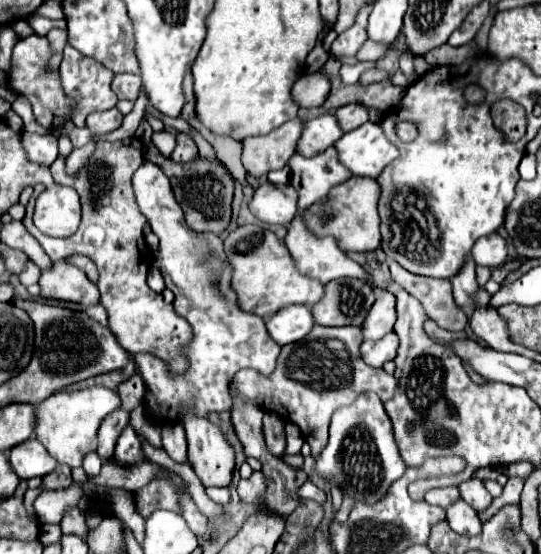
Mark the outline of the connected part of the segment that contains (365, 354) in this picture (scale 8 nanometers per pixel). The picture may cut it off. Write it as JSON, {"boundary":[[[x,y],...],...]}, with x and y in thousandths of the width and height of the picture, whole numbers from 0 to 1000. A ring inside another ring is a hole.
{"boundary":[[[723,597],[719,605],[712,605],[708,612],[701,612],[693,619],[671,616],[667,644],[686,662],[708,662],[712,652],[726,652],[730,648],[734,626],[738,626],[738,608]]]}

